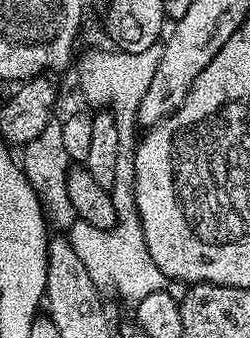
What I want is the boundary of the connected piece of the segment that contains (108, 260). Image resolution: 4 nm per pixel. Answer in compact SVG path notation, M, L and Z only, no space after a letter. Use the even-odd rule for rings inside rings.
M118 140L118 157L113 167L114 180L110 193L116 209L117 222L111 229L100 229L91 223L77 219L66 231L66 237L72 250L84 263L84 268L92 282L100 290L114 288L115 292L126 302L137 304L149 294L165 291L170 284L168 276L152 261L144 242L143 224L135 204L135 150L126 152L126 160L122 160L122 141Z

